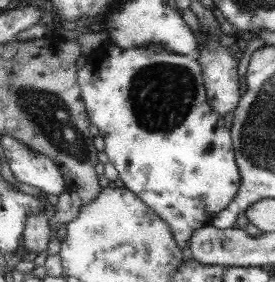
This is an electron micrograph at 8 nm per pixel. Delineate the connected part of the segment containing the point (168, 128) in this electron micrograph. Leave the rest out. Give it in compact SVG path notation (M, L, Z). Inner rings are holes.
M154 43L131 49L123 49L114 44L106 45L104 48L108 48L106 54L102 51L95 53L87 59L87 64L78 69L78 84L82 88L82 96L85 97L89 121L99 128L99 137L104 139L104 152L109 161L114 164L114 168L118 170L119 178L124 182L124 186L137 193L150 208L158 213L159 217L166 220L168 228L173 232L174 239L177 240L178 247L186 248L192 233L196 229L211 224L218 214L229 207L240 190L241 171L236 161L236 152L233 150L232 133L226 128L222 115L218 111L214 111L210 105L209 96L206 96L205 80L202 80L201 64L194 55L170 52Z

